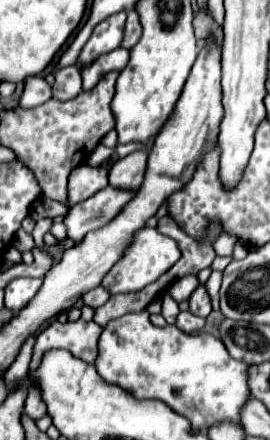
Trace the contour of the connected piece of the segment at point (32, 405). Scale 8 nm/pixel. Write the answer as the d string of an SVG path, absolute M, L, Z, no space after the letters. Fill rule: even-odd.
M32 383L32 387L28 387L28 399L26 399L24 411L36 421L46 415L46 407L44 407L44 401L40 399L40 391L36 391L36 383Z

